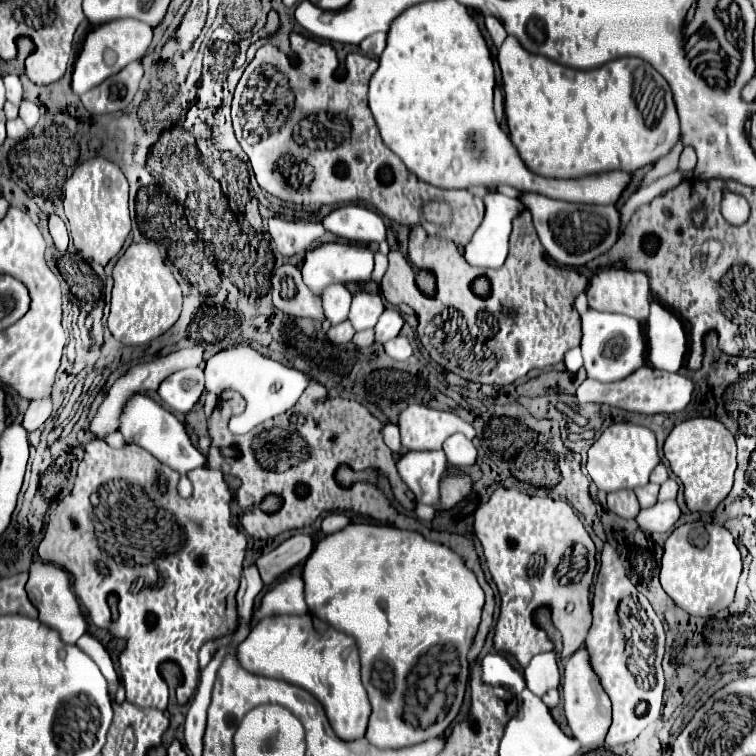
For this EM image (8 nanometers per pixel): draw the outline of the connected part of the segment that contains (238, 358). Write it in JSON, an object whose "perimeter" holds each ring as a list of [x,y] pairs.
{"perimeter":[[[251,346],[221,350],[207,360],[207,368],[205,368],[205,388],[209,388],[213,394],[219,394],[231,388],[245,398],[245,411],[240,416],[231,417],[228,424],[231,432],[236,435],[244,434],[253,426],[289,410],[297,402],[297,398],[305,392],[307,386],[309,386],[307,374],[295,368],[287,368],[271,358],[265,358]]]}

